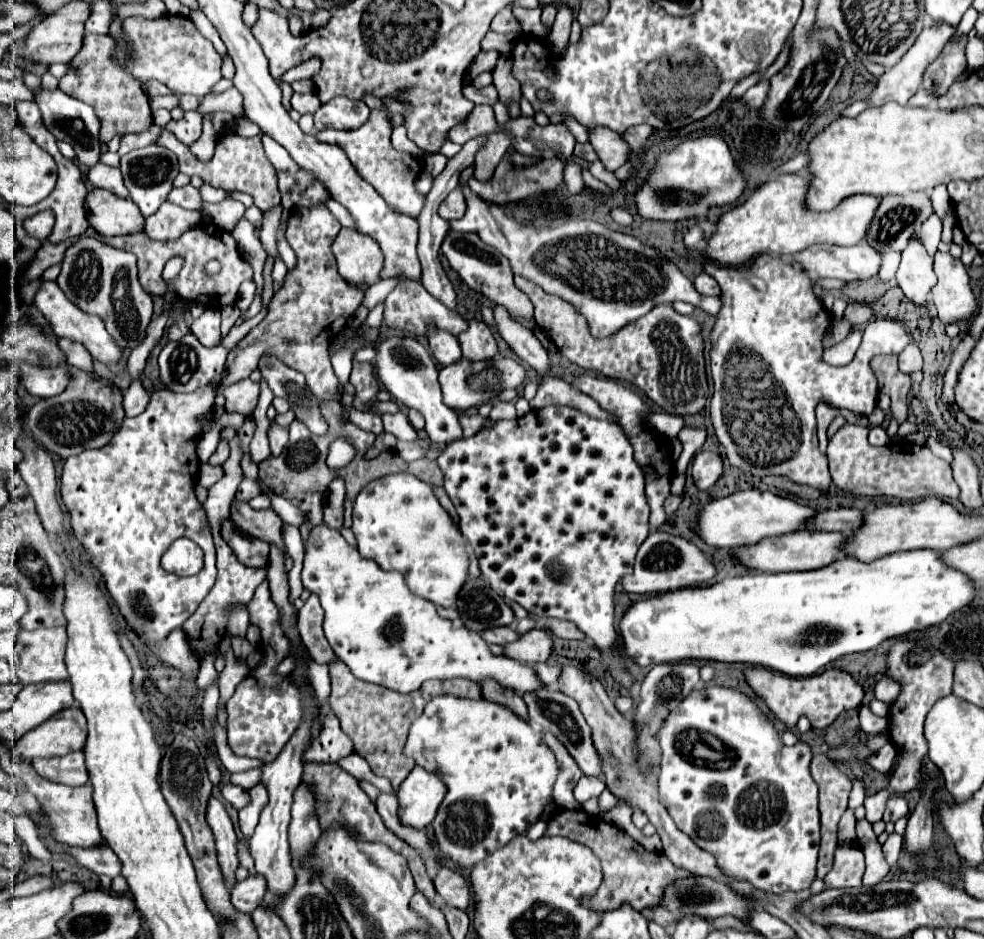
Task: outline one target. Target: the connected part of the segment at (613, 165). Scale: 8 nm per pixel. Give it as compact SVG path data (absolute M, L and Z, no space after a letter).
M597 127L597 129L591 129L589 139L607 171L615 171L617 167L625 165L631 147L623 139L623 135L619 135L617 131L611 131L607 127Z

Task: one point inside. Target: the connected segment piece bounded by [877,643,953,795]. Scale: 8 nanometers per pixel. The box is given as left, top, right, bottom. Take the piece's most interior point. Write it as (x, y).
(922, 686)

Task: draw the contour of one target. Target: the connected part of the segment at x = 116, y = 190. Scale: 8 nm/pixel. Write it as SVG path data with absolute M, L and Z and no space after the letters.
M97 163L93 167L89 167L87 171L87 181L97 187L97 189L107 189L111 191L113 195L119 195L119 197L127 197L127 189L123 185L123 177L121 177L121 171L117 167L109 167L109 165L103 165L103 163Z

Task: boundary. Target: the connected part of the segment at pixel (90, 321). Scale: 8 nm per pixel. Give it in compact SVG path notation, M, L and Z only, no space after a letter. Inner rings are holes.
M43 281L39 293L35 295L35 307L45 315L45 319L51 323L51 329L55 331L57 337L69 337L73 341L81 341L89 353L93 355L93 359L99 359L101 363L115 363L121 357L121 349L115 345L115 341L111 339L111 335L105 329L105 323L95 317L95 315L87 315L83 313L79 307L75 307L57 287L55 281Z

